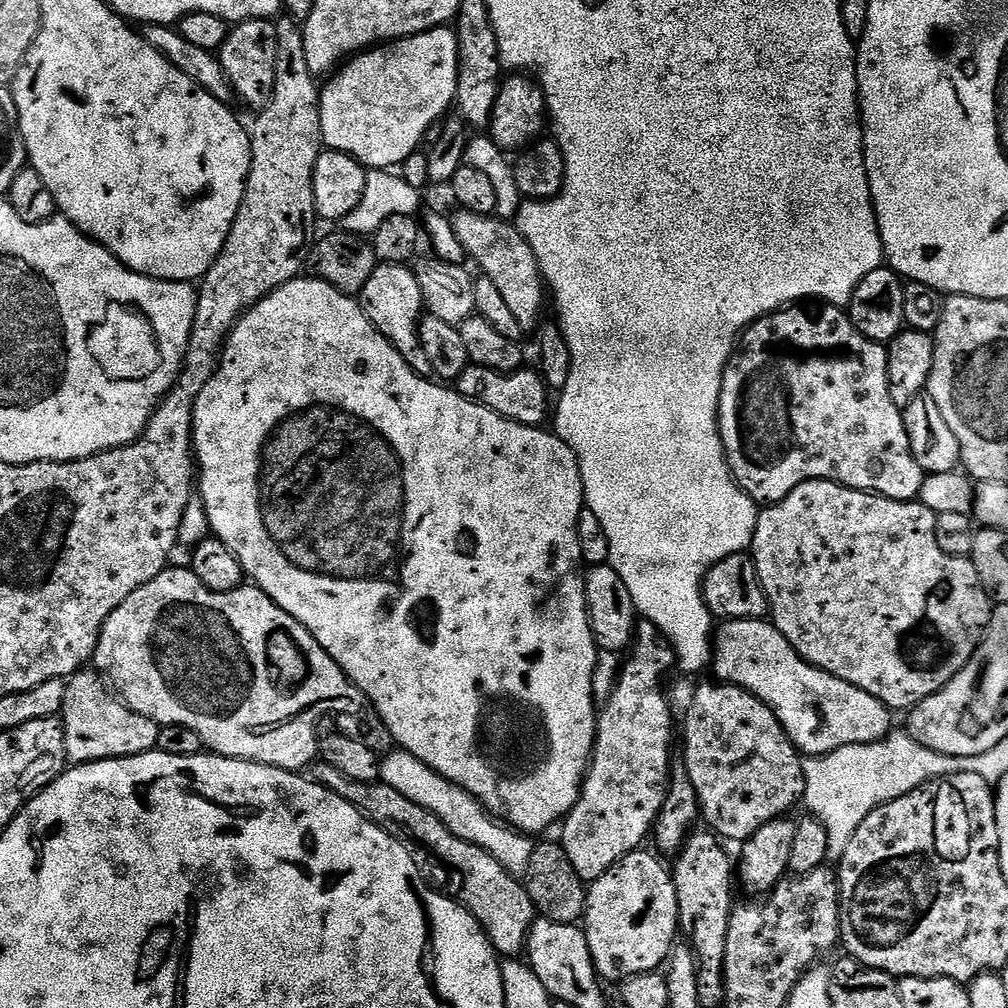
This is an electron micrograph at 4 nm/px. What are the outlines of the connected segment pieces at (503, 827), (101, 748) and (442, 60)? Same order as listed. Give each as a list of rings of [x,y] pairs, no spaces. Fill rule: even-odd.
[[[403,750],[389,751],[380,761],[380,780],[394,786],[394,790],[410,798],[410,802],[426,806],[426,810],[434,813],[446,826],[446,830],[450,830],[450,834],[489,852],[510,875],[523,877],[526,866],[530,866],[530,854],[534,844],[533,841],[528,841],[531,839],[525,833],[518,832],[515,828],[493,818],[475,796],[462,790],[462,786],[442,778],[442,774],[430,770],[430,766],[414,758],[414,754]]]
[[[81,670],[67,677],[62,719],[66,757],[73,765],[151,752],[156,748],[161,729],[150,718],[127,708],[95,670]]]
[[[451,27],[431,28],[429,32],[404,36],[400,40],[389,40],[379,46],[373,46],[349,59],[343,66],[327,77],[326,83],[320,90],[320,113],[322,114],[322,134],[324,144],[331,151],[345,152],[353,156],[357,162],[363,164],[368,170],[392,170],[403,165],[410,154],[414,154],[421,147],[424,135],[432,128],[432,123],[443,114],[447,108],[453,107],[456,99],[456,87],[458,86],[458,38]]]

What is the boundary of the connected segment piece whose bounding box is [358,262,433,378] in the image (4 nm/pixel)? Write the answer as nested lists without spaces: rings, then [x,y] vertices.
[[[377,263],[374,274],[370,274],[370,282],[359,294],[360,308],[370,318],[373,326],[384,335],[402,354],[406,366],[414,370],[419,376],[428,378],[433,375],[430,358],[426,358],[426,350],[422,350],[420,337],[420,322],[425,311],[422,290],[418,290],[418,278],[415,271],[408,264]]]

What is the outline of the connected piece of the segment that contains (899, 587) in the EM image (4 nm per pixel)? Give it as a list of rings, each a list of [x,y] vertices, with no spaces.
[[[805,480],[793,492],[786,494],[786,498],[767,505],[756,518],[750,555],[760,586],[768,599],[770,623],[807,664],[829,672],[834,678],[842,678],[842,682],[850,686],[858,686],[858,690],[866,690],[866,694],[878,698],[878,702],[890,710],[911,710],[918,702],[930,698],[930,694],[945,688],[950,678],[954,678],[954,674],[958,674],[976,653],[994,611],[994,601],[982,586],[978,570],[974,570],[971,559],[968,556],[951,556],[938,546],[933,534],[935,521],[936,513],[925,504],[891,500],[885,496],[875,496],[872,492],[859,492],[844,484],[835,484],[833,480]]]

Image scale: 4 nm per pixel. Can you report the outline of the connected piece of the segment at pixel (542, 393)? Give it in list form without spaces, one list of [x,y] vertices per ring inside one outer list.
[[[469,363],[462,374],[454,381],[455,391],[468,400],[475,400],[477,404],[484,404],[494,410],[502,418],[513,420],[519,424],[543,425],[544,419],[550,416],[550,389],[544,383],[544,377],[539,371],[531,372],[528,366],[522,366],[516,372],[499,372],[490,370],[486,366]]]

